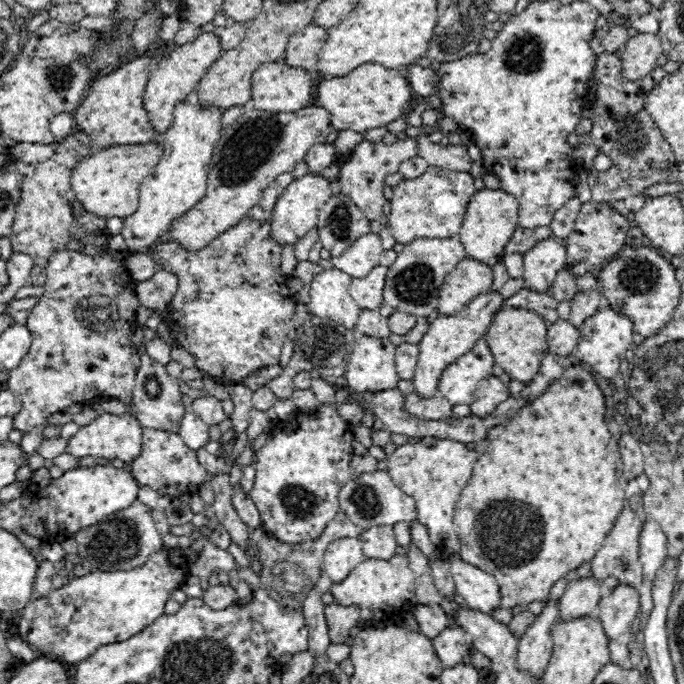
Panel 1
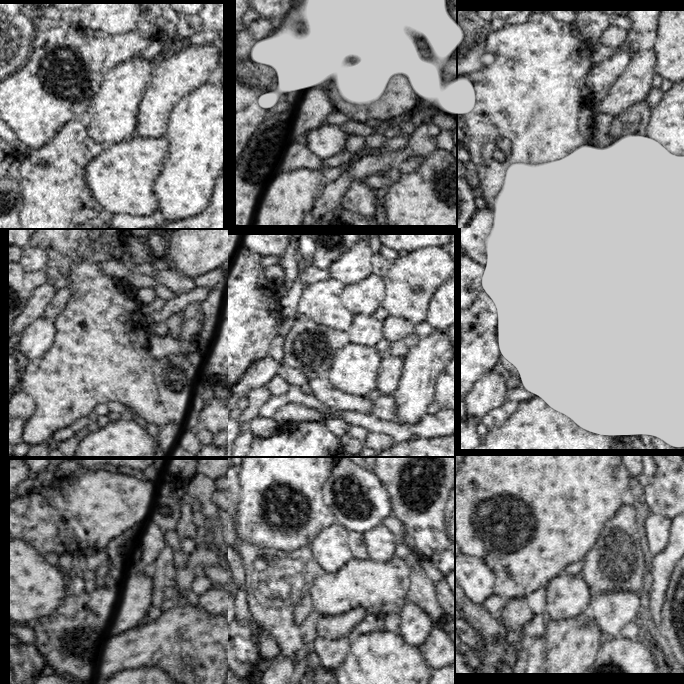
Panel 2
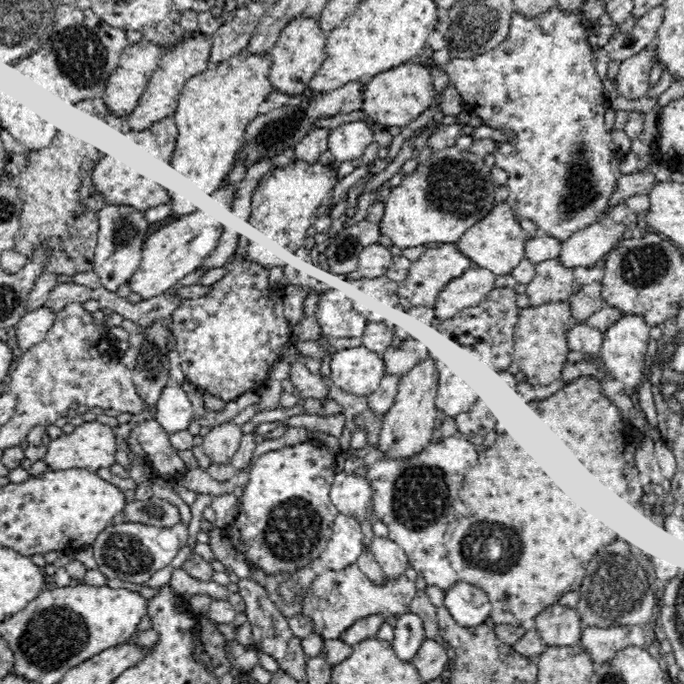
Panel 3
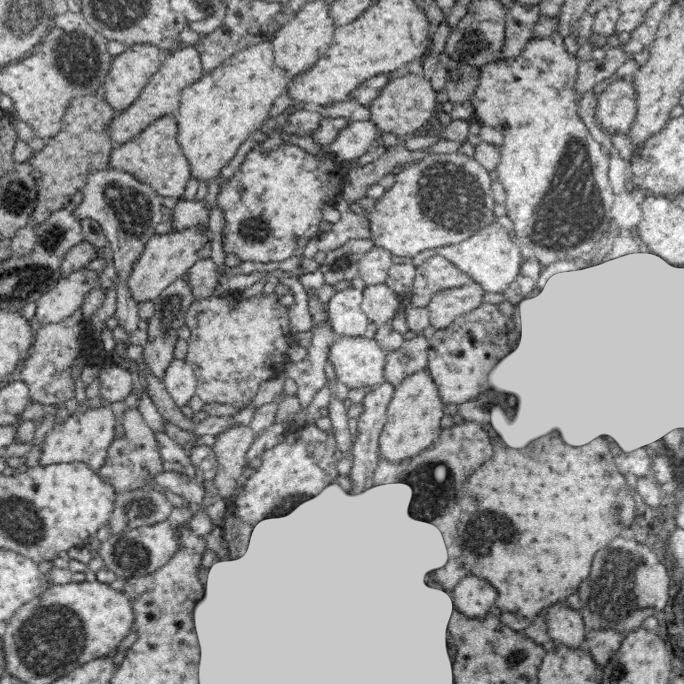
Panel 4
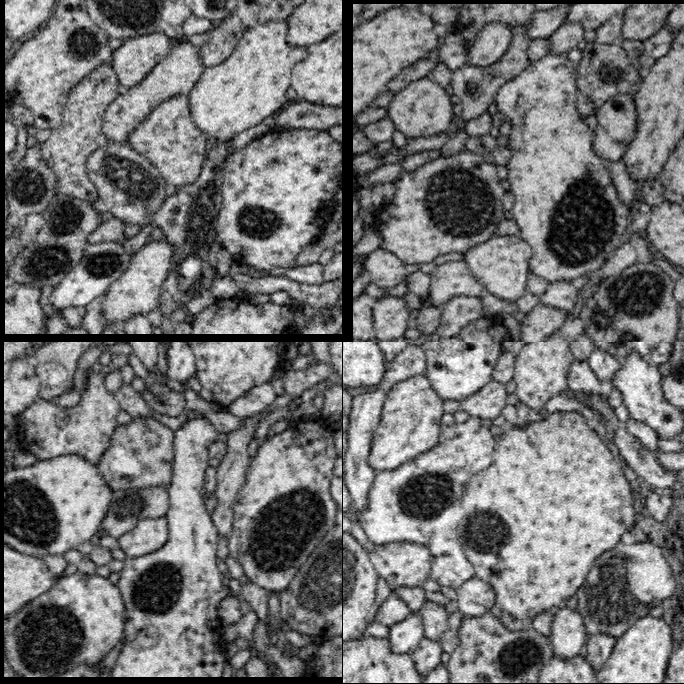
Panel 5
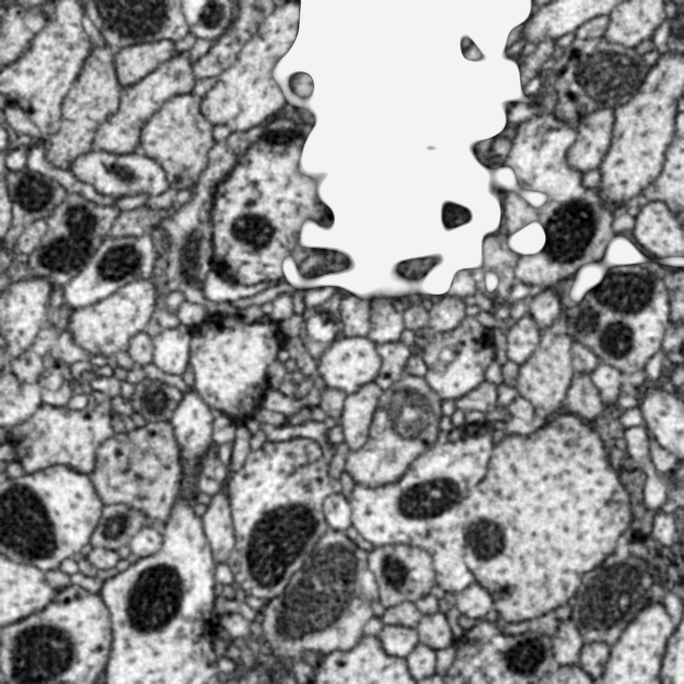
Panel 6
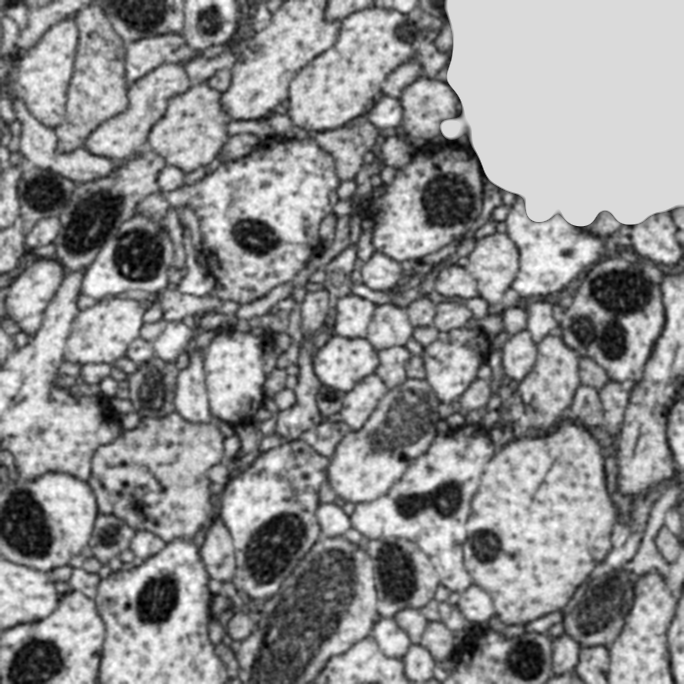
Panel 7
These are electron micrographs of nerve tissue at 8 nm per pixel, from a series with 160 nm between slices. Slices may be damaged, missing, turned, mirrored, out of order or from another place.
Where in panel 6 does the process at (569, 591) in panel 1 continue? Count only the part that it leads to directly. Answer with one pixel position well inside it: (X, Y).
(568, 643)

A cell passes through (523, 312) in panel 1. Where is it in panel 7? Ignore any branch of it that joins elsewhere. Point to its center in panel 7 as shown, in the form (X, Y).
(548, 391)

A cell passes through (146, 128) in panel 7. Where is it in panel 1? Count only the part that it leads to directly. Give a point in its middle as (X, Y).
(172, 80)

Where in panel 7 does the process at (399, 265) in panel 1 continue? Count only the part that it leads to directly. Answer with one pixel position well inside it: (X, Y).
(455, 281)

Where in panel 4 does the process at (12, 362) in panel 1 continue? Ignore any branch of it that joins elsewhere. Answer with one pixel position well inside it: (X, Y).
(67, 296)

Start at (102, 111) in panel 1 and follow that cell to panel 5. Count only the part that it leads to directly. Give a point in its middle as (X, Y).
(135, 59)

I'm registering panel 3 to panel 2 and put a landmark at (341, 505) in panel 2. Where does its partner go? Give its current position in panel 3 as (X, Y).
(346, 515)

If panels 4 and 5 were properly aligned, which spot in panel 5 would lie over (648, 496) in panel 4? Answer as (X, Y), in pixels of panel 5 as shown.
(649, 494)

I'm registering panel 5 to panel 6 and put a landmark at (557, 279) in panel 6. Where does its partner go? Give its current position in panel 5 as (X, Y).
(567, 282)

